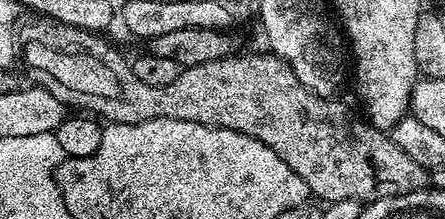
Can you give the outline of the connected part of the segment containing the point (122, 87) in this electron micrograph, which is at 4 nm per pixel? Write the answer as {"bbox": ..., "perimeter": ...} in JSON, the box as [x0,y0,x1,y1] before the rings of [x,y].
{"bbox":[16,18,428,202],"perimeter":[[[34,18],[31,24],[23,23],[16,32],[16,44],[20,49],[20,60],[26,63],[26,68],[30,71],[30,76],[37,87],[48,90],[48,94],[52,94],[52,98],[56,98],[61,104],[66,105],[72,110],[81,110],[86,114],[93,114],[95,117],[101,118],[103,121],[111,124],[135,124],[136,122],[148,122],[156,118],[176,118],[184,122],[200,122],[204,126],[212,126],[213,128],[227,128],[228,130],[236,130],[240,134],[248,134],[255,136],[260,142],[264,142],[264,146],[268,146],[272,150],[276,150],[276,154],[280,154],[280,158],[288,166],[292,166],[292,170],[296,170],[296,174],[300,174],[300,178],[304,178],[304,182],[310,187],[311,193],[315,197],[319,196],[319,201],[329,202],[331,200],[360,200],[363,202],[373,202],[375,200],[383,200],[389,196],[399,196],[400,194],[408,194],[409,192],[421,192],[427,187],[428,172],[420,166],[420,162],[412,162],[412,158],[408,158],[408,154],[404,154],[404,150],[400,150],[400,146],[396,146],[389,135],[381,128],[375,128],[373,124],[365,119],[357,120],[354,116],[346,116],[346,112],[342,109],[341,99],[327,98],[318,96],[314,92],[308,90],[308,86],[304,86],[304,82],[300,82],[300,78],[296,78],[296,74],[292,70],[292,66],[288,61],[281,60],[279,56],[267,54],[265,51],[258,52],[255,56],[238,56],[231,54],[220,58],[218,61],[206,62],[204,65],[192,66],[191,68],[182,68],[179,76],[174,82],[166,86],[150,86],[145,82],[140,82],[133,74],[131,61],[122,57],[112,45],[106,40],[101,40],[101,35],[93,32],[86,32],[83,28],[73,28],[67,24],[59,24],[57,20],[49,18]]]}

